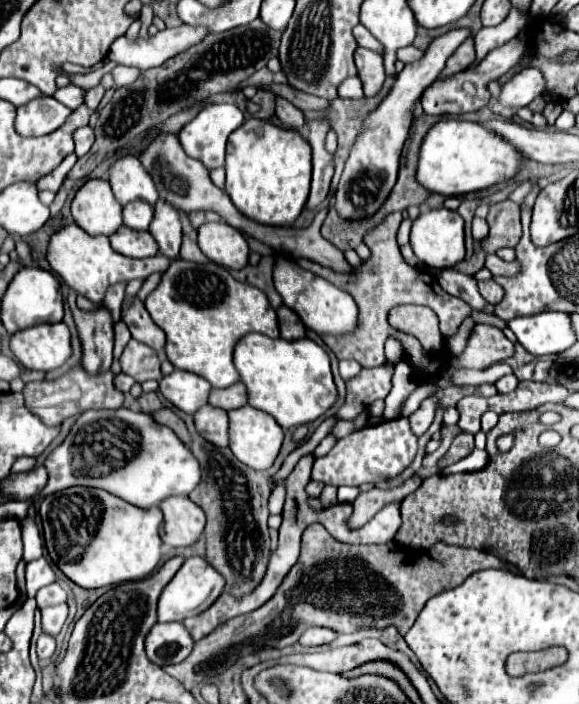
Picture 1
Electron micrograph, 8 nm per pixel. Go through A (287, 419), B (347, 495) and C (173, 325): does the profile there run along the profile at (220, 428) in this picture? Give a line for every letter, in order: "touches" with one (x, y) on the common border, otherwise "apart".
A: apart
B: apart
C: apart

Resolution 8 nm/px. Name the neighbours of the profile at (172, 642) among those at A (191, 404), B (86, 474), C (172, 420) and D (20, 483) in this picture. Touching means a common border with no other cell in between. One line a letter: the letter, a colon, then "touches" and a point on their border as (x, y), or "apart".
A: apart
B: apart
C: apart
D: apart

